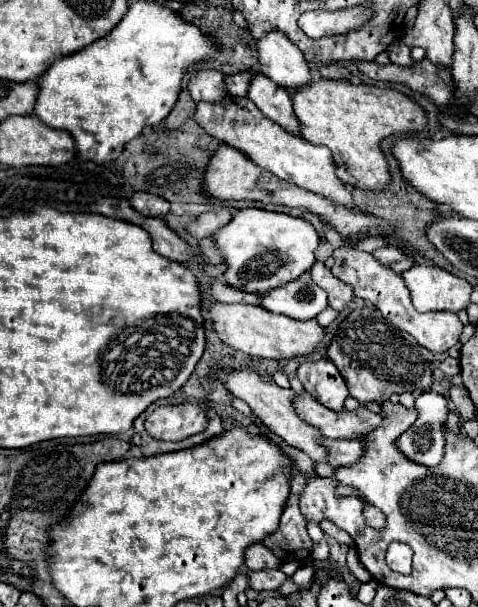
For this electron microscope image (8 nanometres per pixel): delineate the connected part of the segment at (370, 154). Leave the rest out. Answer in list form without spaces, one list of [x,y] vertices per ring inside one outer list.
[[[314,81],[292,93],[294,115],[300,123],[300,137],[324,145],[332,151],[336,175],[344,185],[372,189],[390,183],[388,163],[380,151],[380,141],[394,133],[412,133],[426,125],[426,115],[418,103],[396,89],[372,85],[352,85],[350,81]]]

